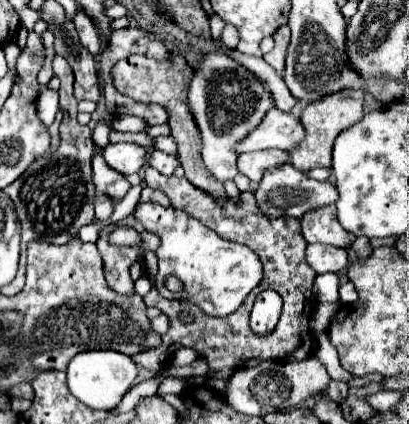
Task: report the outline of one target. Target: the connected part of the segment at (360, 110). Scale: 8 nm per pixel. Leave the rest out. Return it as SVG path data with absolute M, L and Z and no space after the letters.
M343 90L335 92L323 100L317 100L313 104L307 104L301 110L301 124L305 128L305 140L291 150L291 164L299 172L309 172L313 168L321 166L331 166L331 150L333 150L333 140L337 134L353 124L357 124L365 116L365 90Z

